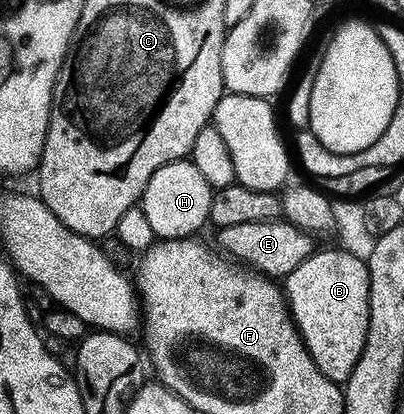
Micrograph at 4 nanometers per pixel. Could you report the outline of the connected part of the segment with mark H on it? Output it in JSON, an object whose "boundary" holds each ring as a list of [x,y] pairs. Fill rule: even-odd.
{"boundary":[[[173,160],[168,162],[168,166],[160,166],[160,170],[156,170],[152,178],[148,178],[148,186],[144,190],[140,206],[144,210],[144,218],[148,218],[152,225],[155,237],[164,240],[185,240],[198,234],[202,227],[207,227],[214,194],[215,189],[210,187],[210,183],[204,179],[204,174],[196,170],[191,160]]]}

